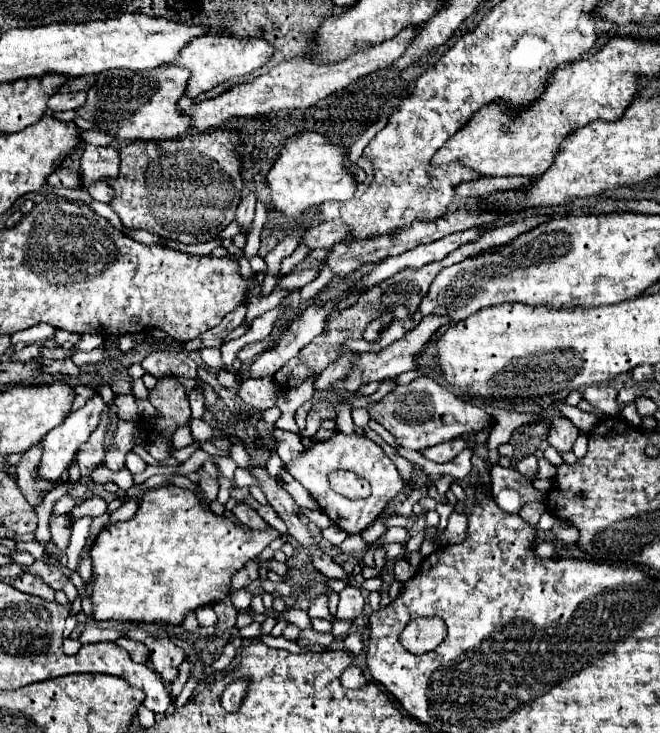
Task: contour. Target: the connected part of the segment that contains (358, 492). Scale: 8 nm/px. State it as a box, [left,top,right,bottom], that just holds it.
[330,471,370,499]

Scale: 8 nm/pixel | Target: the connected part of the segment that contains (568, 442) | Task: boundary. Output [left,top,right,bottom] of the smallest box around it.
[548,415,578,453]

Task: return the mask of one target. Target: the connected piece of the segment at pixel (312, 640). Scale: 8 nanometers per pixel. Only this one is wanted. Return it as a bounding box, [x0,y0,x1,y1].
[298,629,334,647]

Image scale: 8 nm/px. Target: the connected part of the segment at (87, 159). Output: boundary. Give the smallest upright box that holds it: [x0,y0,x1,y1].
[80,145,118,191]

